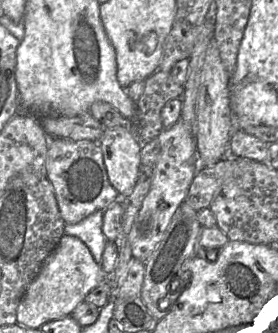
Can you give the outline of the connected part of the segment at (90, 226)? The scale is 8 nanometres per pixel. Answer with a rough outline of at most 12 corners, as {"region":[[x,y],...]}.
{"region":[[104,211],[76,224],[64,235],[80,239],[101,266],[107,239]]}

